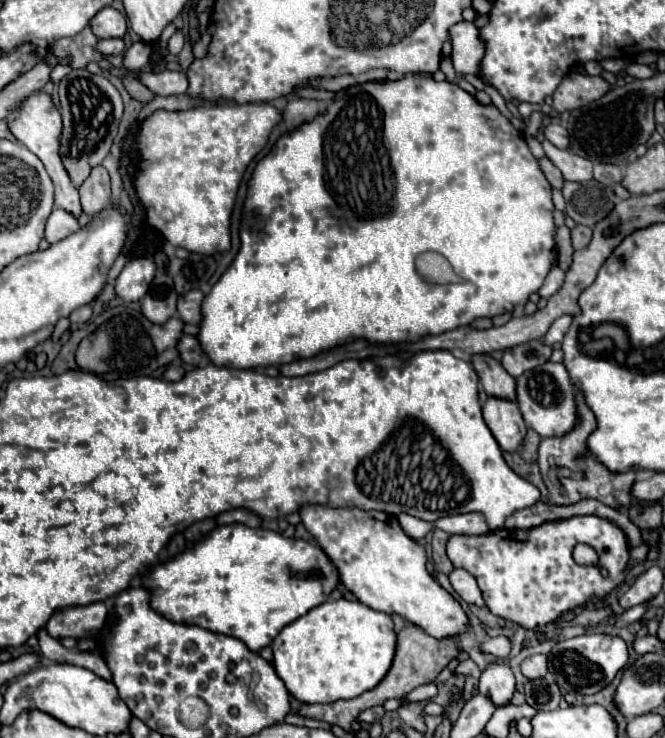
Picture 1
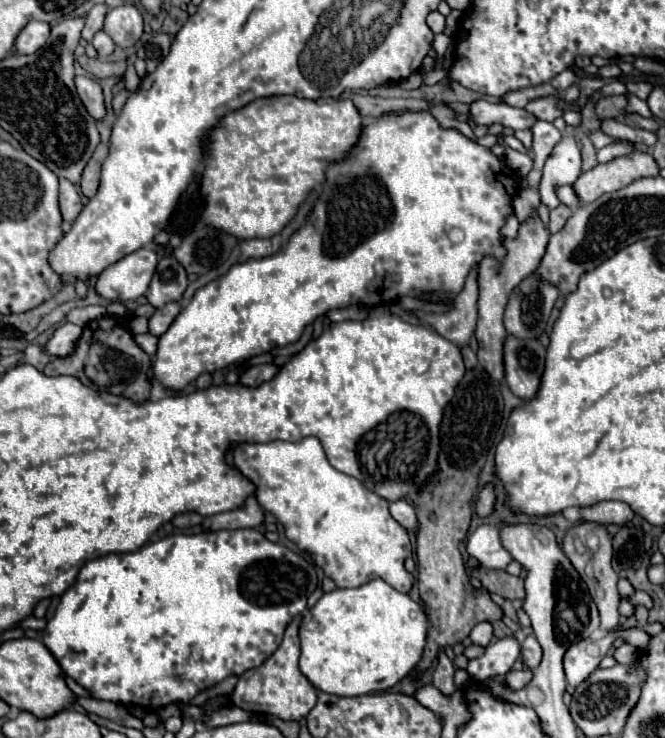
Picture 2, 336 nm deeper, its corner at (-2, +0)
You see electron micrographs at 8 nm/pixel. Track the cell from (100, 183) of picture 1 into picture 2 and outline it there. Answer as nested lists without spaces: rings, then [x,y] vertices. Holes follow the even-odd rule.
[[[99,143],[93,157],[89,159],[85,171],[83,171],[83,177],[81,177],[81,191],[85,197],[95,197],[97,193],[97,187],[99,187],[99,175],[101,175],[101,165],[107,157],[107,145]]]

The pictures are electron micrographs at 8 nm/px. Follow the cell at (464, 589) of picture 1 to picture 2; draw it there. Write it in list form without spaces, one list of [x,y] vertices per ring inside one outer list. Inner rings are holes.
[[[395,501],[395,503],[389,505],[389,511],[391,511],[391,517],[399,525],[403,525],[407,531],[411,531],[411,533],[419,531],[419,519],[417,519],[413,503],[409,503],[409,501]]]

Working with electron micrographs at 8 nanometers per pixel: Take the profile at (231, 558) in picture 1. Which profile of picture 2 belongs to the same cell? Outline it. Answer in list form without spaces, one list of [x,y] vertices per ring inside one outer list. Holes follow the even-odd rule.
[[[257,529],[203,531],[199,535],[171,535],[157,543],[145,545],[133,553],[109,553],[93,561],[87,561],[81,567],[77,581],[61,595],[55,615],[47,621],[47,627],[43,631],[43,643],[53,653],[53,657],[59,661],[63,671],[71,679],[75,679],[81,687],[89,689],[91,697],[113,701],[113,703],[123,703],[123,705],[141,705],[147,711],[153,711],[153,709],[157,711],[169,703],[189,701],[199,691],[217,685],[219,681],[223,681],[229,675],[241,675],[247,669],[259,667],[279,647],[285,627],[307,609],[307,599],[315,589],[317,589],[315,565],[309,559],[305,559],[303,555],[287,549],[285,545],[267,541],[265,535],[259,533]]]

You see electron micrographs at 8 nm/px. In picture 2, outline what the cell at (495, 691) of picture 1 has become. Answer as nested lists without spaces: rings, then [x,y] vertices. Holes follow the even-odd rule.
[[[503,637],[487,645],[483,657],[471,659],[467,673],[473,681],[485,681],[495,675],[507,675],[519,657],[519,643],[515,637]]]

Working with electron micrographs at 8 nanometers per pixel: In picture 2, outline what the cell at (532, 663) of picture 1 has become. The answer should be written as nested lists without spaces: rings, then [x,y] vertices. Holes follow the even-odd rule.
[[[527,635],[527,639],[521,643],[521,657],[529,669],[535,669],[541,663],[541,645],[537,643],[535,635]]]

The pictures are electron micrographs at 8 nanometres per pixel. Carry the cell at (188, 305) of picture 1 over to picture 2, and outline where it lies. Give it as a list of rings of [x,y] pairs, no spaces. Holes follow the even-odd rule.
[[[171,301],[167,303],[163,309],[157,309],[155,315],[149,319],[149,331],[155,335],[155,337],[161,337],[169,327],[171,323],[175,321],[175,317],[179,315],[181,311],[181,305],[177,301]]]

